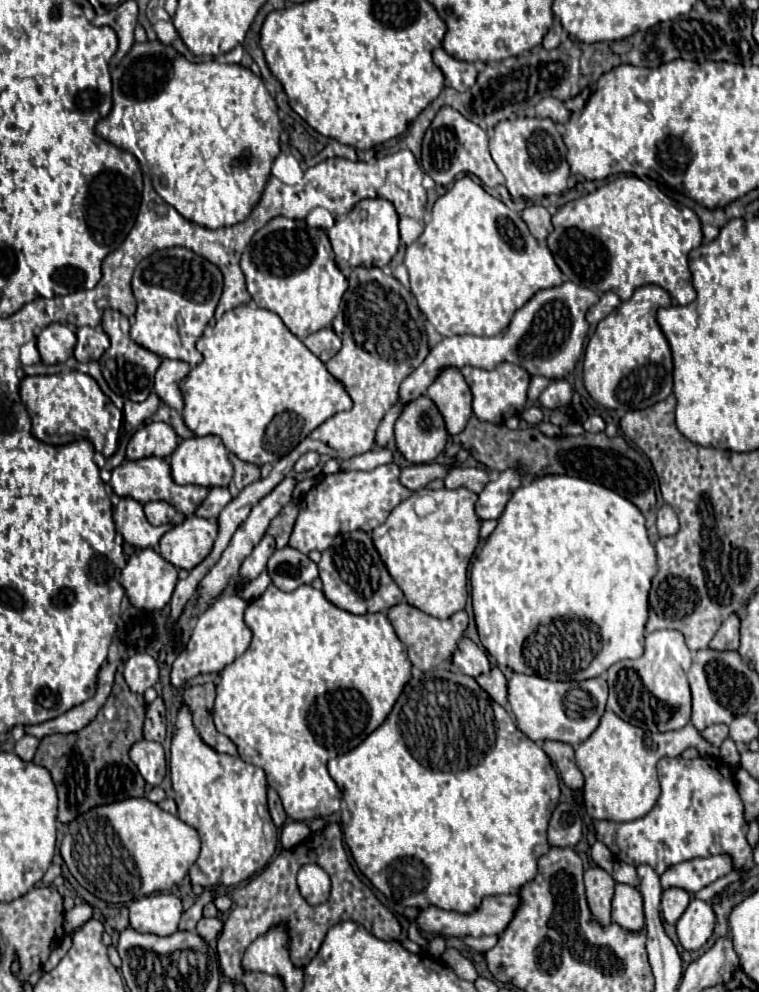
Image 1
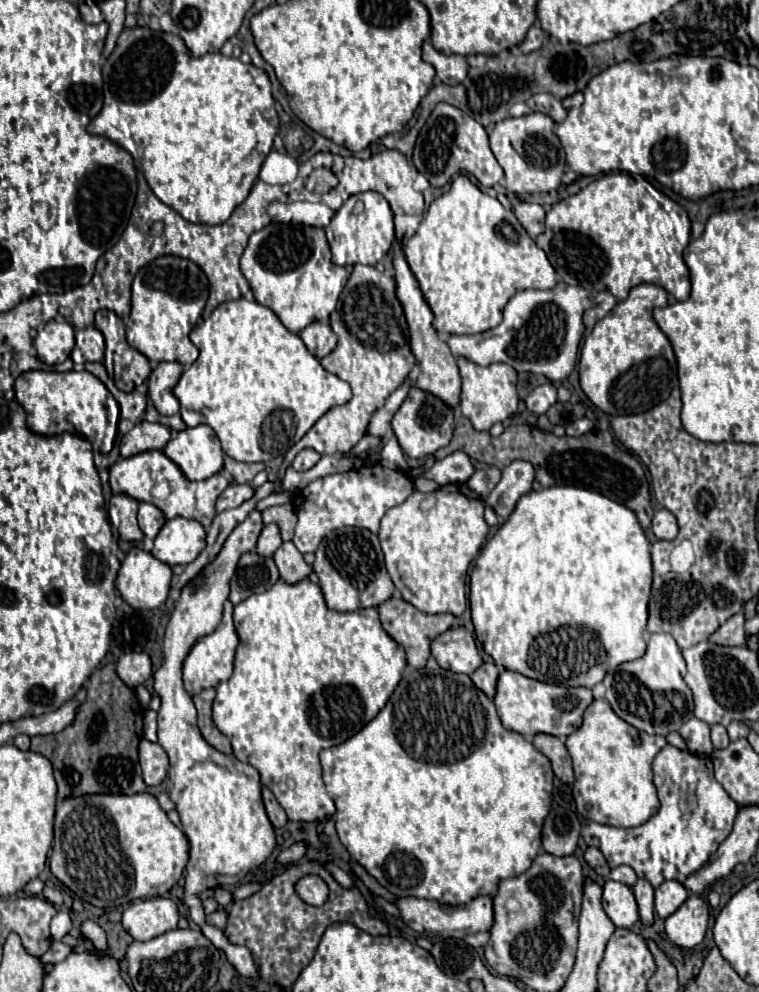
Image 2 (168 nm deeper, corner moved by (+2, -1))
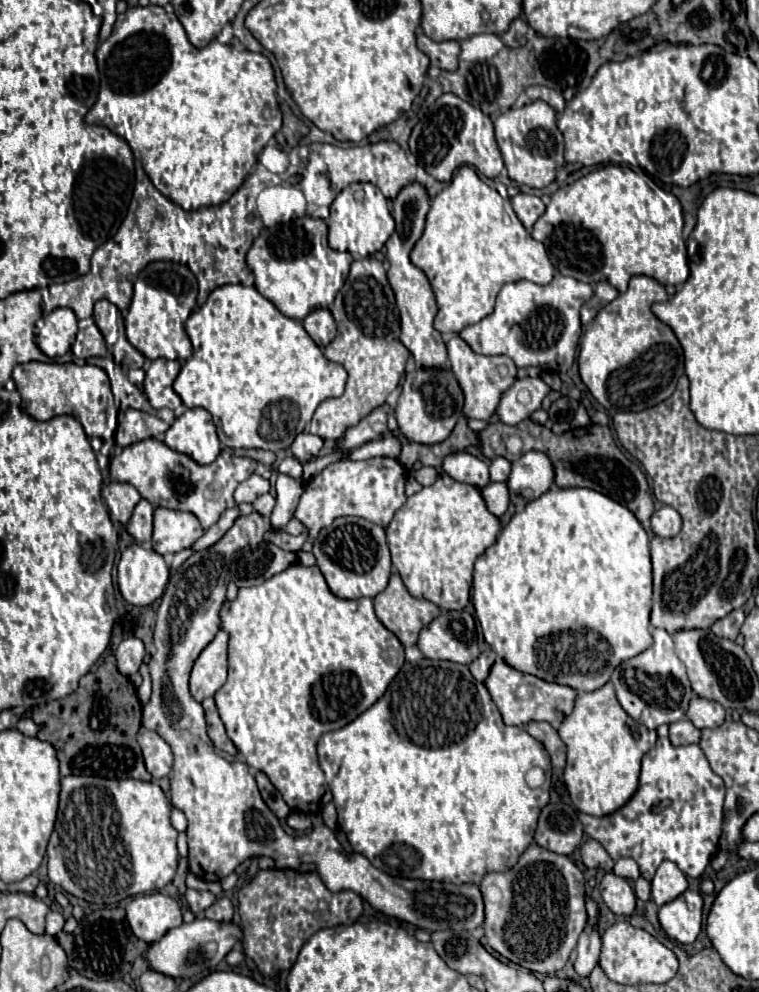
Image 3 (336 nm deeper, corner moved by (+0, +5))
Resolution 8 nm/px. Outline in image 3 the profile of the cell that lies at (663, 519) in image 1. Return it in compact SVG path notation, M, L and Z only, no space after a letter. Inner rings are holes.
M664 505L652 515L652 531L658 537L666 537L666 539L676 537L680 529L682 529L682 517L676 509Z

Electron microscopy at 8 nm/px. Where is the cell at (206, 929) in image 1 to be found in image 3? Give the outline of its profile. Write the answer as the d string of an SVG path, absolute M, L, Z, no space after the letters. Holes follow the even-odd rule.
M218 897L214 901L214 905L210 905L210 909L206 909L206 917L214 919L214 921L230 921L232 913L234 913L234 907L228 897Z

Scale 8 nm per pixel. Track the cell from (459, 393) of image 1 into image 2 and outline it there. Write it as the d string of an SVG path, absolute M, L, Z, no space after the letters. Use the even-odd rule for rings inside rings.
M400 245L396 247L396 253L394 253L394 269L396 269L396 295L398 295L398 299L404 307L406 321L408 321L408 327L410 327L410 347L412 347L412 353L416 355L416 359L418 359L418 365L420 365L420 375L418 375L416 385L422 391L440 397L448 407L454 409L454 407L460 405L460 395L462 395L458 365L456 365L456 359L450 353L450 347L444 341L438 339L438 335L432 327L432 311L422 297L422 291L420 291L412 271L410 271L406 259L404 259L404 253L402 253Z

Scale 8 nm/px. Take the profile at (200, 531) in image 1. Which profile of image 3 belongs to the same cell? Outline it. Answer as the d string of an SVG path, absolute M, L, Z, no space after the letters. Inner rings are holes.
M166 507L154 509L154 533L152 547L156 553L178 553L192 547L204 533L200 521L192 513L172 511Z

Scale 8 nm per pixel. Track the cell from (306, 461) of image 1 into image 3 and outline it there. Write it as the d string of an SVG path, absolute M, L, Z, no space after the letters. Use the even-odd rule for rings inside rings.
M302 431L300 435L296 435L294 443L290 445L294 457L300 461L300 463L306 463L314 457L318 457L320 449L324 447L324 441L318 437L318 435L312 435L308 431Z

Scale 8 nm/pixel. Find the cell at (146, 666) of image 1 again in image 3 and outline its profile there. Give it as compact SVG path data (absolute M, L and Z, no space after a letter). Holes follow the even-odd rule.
M138 637L124 639L118 645L118 649L114 651L114 657L118 661L118 671L122 675L128 675L128 677L134 675L134 673L138 673L138 667L144 661L144 655L146 655L144 643Z

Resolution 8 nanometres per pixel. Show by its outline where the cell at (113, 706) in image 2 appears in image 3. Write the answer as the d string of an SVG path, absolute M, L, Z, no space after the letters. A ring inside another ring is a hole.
M108 655L94 673L86 673L74 693L32 711L32 719L40 725L38 737L56 747L62 777L98 775L108 779L134 777L150 781L150 773L144 767L144 759L136 743L142 703L132 681L118 673L114 655Z

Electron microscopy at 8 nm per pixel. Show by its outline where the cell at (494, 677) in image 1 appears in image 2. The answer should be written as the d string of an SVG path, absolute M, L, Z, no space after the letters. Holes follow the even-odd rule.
M484 663L482 667L478 667L474 673L472 673L472 681L474 685L484 691L490 699L494 699L496 695L496 681L498 681L498 669L494 663Z

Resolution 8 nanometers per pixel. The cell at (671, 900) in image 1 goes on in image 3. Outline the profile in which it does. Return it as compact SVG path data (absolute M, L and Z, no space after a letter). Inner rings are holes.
M664 861L652 879L652 901L664 905L688 889L686 875L672 863Z

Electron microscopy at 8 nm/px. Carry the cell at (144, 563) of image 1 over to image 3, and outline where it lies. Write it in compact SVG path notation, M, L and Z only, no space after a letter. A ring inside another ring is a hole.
M138 543L126 547L118 561L118 589L122 597L132 605L150 605L154 603L168 583L168 565L164 563L162 555L154 549L144 549Z

